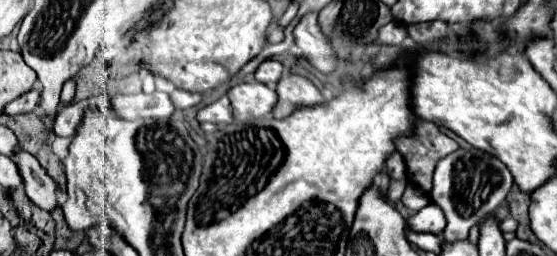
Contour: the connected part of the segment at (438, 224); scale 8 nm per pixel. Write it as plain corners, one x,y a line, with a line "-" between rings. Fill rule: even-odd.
427,205
419,213
407,219
407,227
411,231
429,231
435,235
441,235
445,229
445,217
439,205

